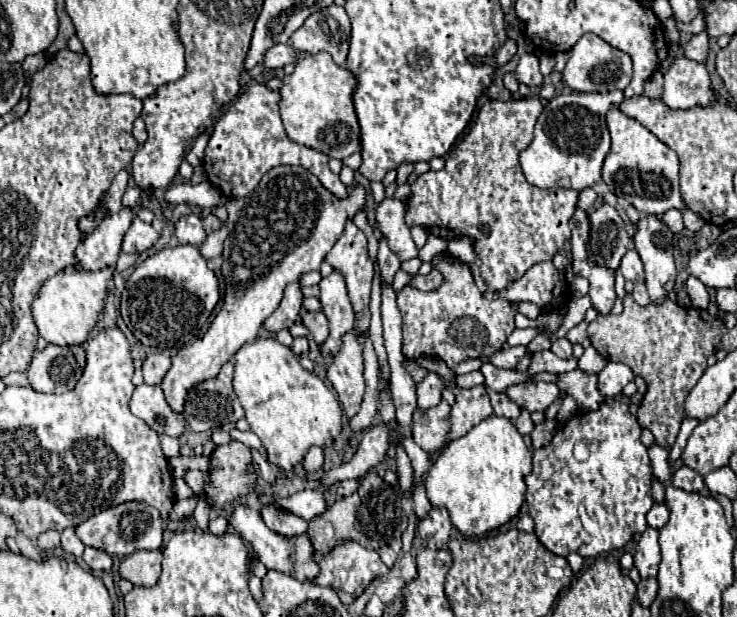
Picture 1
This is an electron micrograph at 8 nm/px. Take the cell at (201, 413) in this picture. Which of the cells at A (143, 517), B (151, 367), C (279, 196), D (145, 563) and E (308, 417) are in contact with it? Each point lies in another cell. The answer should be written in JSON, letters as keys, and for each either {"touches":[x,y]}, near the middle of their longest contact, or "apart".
{"A":"apart","B":"apart","C":{"touches":[204,381]},"D":"apart","E":{"touches":[235,390]}}

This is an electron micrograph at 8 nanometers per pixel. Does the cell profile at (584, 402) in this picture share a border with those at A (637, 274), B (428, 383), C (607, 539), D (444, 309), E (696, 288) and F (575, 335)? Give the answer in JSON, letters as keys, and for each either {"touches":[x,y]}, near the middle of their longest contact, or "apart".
{"A":"apart","B":"apart","C":{"touches":[592,410]},"D":"apart","E":"apart","F":"apart"}

